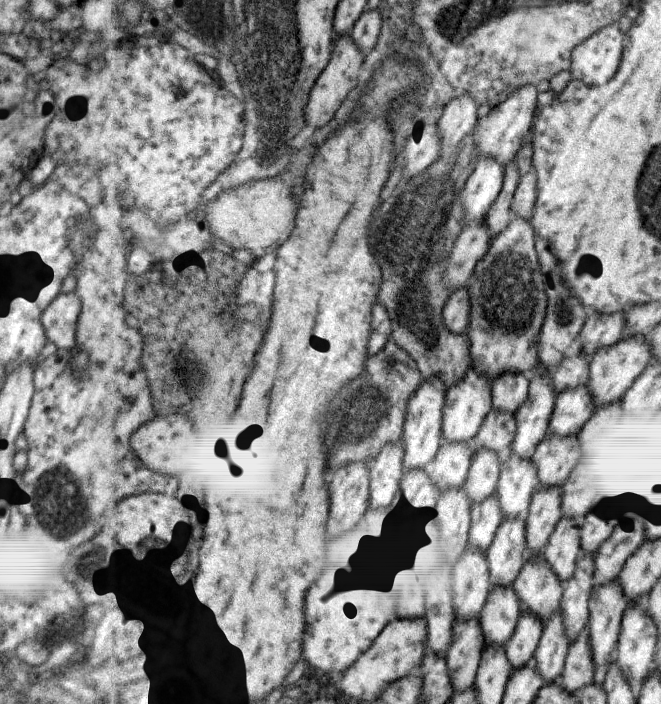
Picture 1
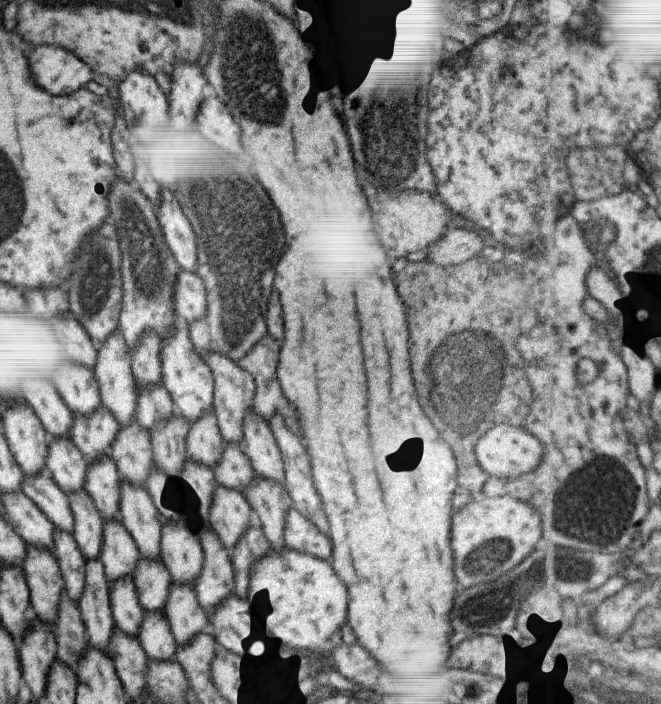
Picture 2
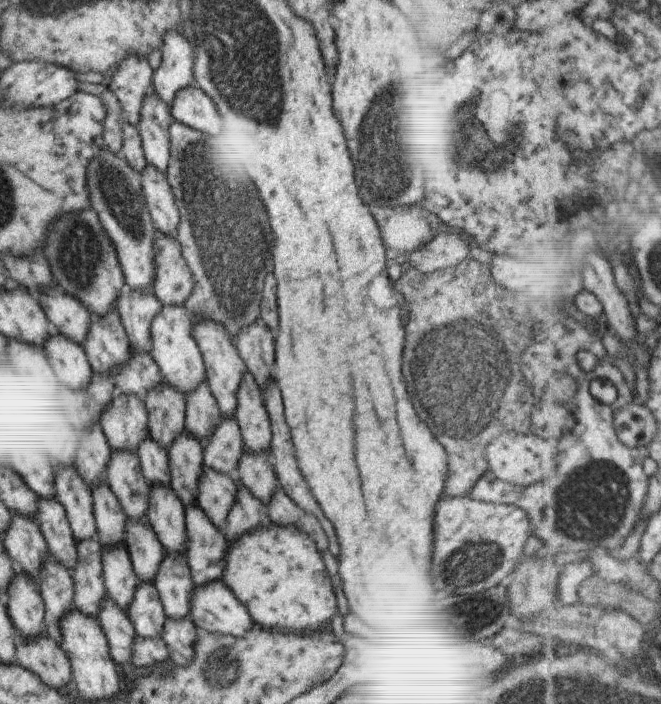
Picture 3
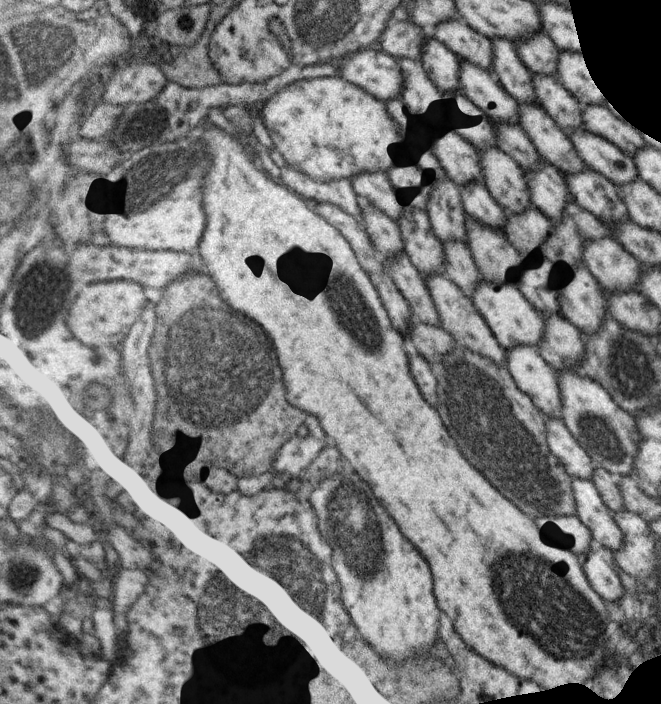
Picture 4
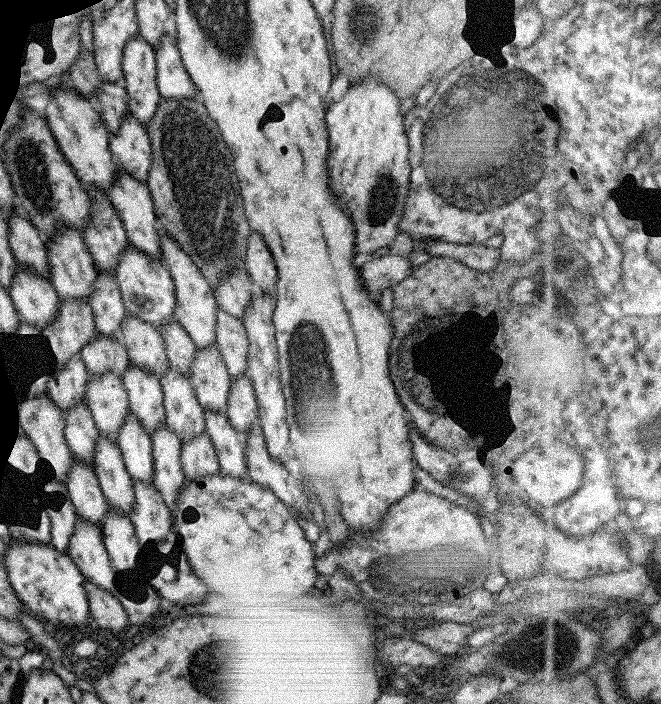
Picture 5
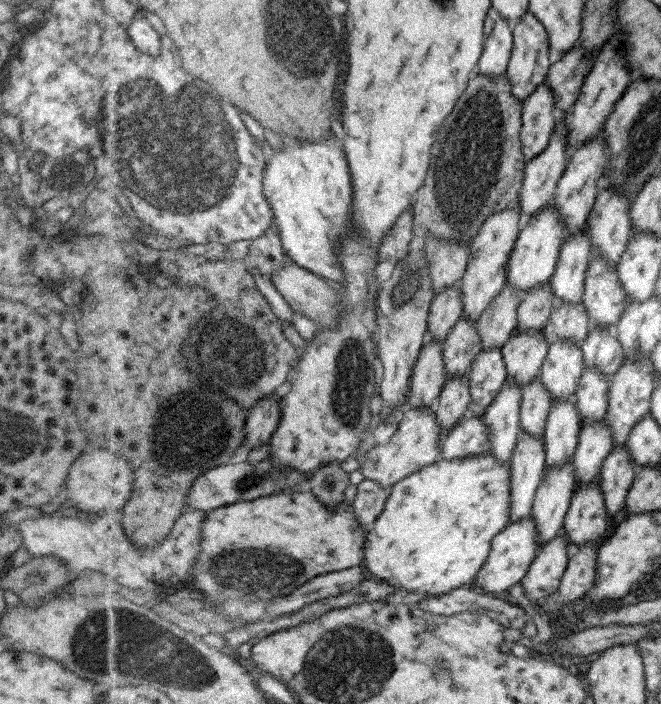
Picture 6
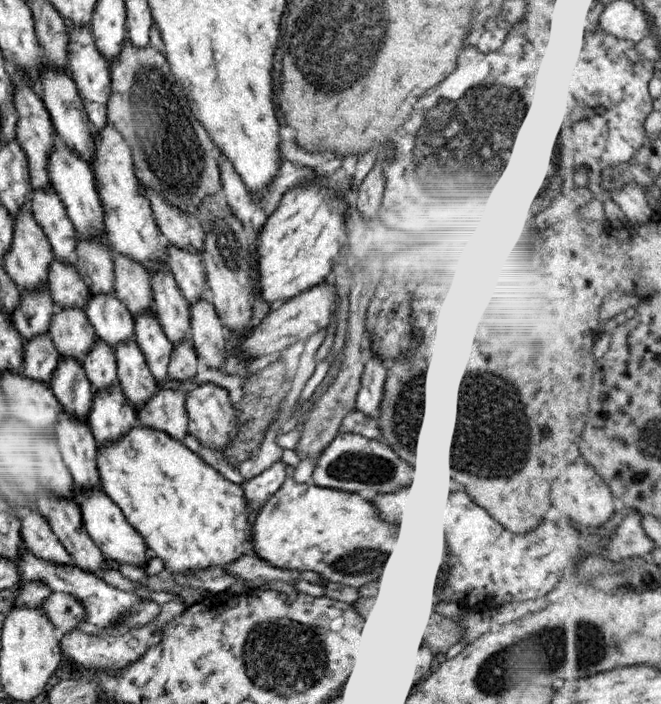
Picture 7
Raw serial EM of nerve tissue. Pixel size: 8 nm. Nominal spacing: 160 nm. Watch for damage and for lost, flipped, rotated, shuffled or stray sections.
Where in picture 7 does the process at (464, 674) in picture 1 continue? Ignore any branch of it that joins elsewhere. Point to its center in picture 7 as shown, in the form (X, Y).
(110, 416)

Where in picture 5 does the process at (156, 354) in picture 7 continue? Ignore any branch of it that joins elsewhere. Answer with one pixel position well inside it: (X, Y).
(182, 415)

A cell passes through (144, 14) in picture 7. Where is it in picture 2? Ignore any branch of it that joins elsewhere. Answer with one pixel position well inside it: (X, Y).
(213, 121)

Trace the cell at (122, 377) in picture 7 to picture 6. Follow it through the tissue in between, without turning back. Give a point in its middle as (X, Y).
(503, 417)

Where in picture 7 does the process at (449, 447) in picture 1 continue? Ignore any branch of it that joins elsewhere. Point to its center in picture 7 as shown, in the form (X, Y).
(131, 287)

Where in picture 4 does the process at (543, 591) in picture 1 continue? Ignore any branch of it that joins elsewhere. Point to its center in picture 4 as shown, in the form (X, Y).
(513, 140)

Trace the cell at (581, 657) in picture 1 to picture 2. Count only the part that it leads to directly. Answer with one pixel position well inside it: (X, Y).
(70, 636)

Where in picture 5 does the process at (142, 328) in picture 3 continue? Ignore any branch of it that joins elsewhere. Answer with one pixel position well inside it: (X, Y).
(105, 236)

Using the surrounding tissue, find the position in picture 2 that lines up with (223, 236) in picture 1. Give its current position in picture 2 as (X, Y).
(437, 236)

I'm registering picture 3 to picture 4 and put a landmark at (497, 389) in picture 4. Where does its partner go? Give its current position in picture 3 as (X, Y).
(198, 254)

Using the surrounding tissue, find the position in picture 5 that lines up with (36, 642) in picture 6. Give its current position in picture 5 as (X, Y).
(624, 642)

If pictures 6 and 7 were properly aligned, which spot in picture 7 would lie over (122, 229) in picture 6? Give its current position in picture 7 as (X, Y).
(557, 234)

